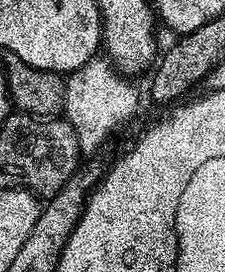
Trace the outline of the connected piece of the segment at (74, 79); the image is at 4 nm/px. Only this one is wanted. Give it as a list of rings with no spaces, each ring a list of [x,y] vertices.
[[[97,56],[82,68],[73,70],[65,79],[64,109],[65,121],[74,128],[81,153],[96,151],[110,136],[114,128],[128,121],[136,112],[138,92],[107,59]]]

